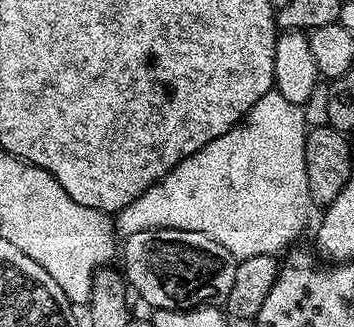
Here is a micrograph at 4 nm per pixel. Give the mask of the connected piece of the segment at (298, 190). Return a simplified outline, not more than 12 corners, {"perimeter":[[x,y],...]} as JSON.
{"perimeter":[[275,90],[115,214],[239,262],[296,245],[305,111]]}

